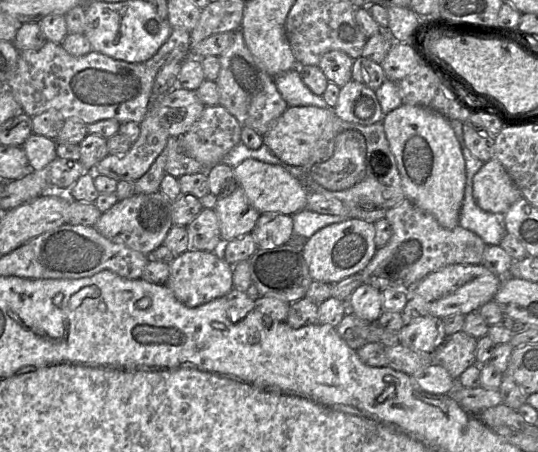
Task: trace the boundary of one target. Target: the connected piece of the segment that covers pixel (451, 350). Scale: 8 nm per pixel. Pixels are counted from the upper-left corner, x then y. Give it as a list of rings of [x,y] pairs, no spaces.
[[[463,330],[447,335],[430,353],[430,364],[444,367],[454,380],[458,380],[468,367],[476,365],[477,341]]]

